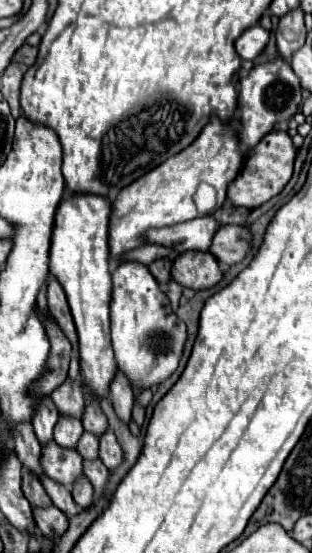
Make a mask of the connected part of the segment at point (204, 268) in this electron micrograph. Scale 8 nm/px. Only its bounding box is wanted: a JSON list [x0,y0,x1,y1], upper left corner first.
[171,250,223,290]

